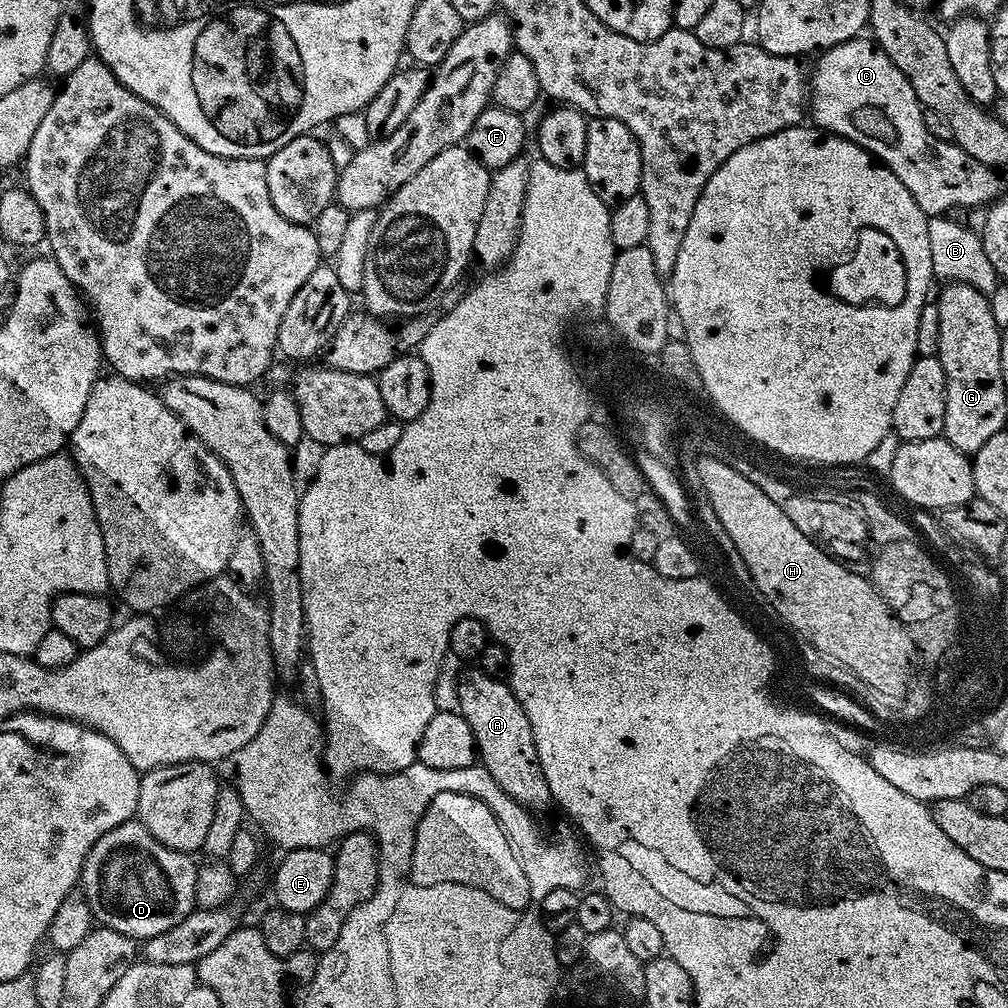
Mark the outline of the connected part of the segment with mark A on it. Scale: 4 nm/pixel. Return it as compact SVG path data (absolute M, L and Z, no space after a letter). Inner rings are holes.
M479 666L465 668L468 669L456 680L456 700L460 703L460 716L474 734L479 763L490 770L490 778L494 778L506 794L514 797L529 812L541 814L553 799L546 774L542 774L538 762L538 750L526 712L503 679L486 674Z

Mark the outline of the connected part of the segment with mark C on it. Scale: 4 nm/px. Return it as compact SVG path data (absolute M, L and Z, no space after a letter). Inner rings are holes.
M857 38L835 44L833 48L826 48L819 53L817 60L820 61L816 64L816 77L810 80L811 123L823 131L833 132L862 146L885 164L898 178L898 182L902 182L902 186L914 194L914 202L918 202L925 216L943 216L951 213L951 208L976 208L979 204L988 206L1000 199L1005 191L1001 173L970 158L970 154L953 144L951 139L940 134L934 135L928 129L924 121L926 109L918 94L914 94L914 86L910 86L906 74L902 74L902 70L890 62L875 40Z

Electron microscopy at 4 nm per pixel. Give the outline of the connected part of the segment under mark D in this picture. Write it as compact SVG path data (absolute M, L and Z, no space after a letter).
M133 818L122 826L114 826L114 830L102 834L102 838L94 842L80 871L79 887L86 902L90 902L93 921L97 925L118 930L137 942L149 940L154 934L162 934L162 930L170 930L170 926L182 922L182 918L196 908L194 886L198 864L192 860L195 859L189 853L175 852L154 839L139 819Z

